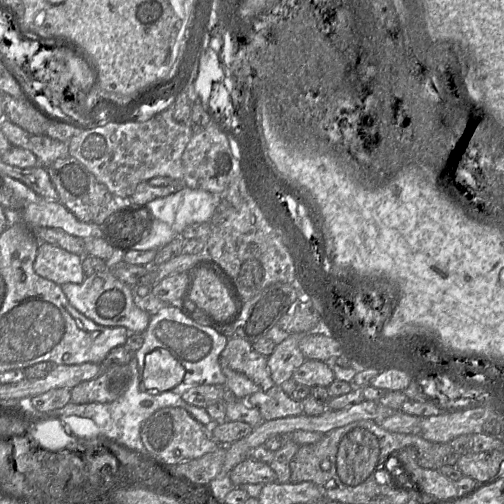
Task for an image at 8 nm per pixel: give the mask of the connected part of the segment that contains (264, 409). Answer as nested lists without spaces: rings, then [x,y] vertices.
[[[277,385],[266,392],[254,393],[246,402],[259,410],[264,421],[303,414],[301,401],[293,399]]]

